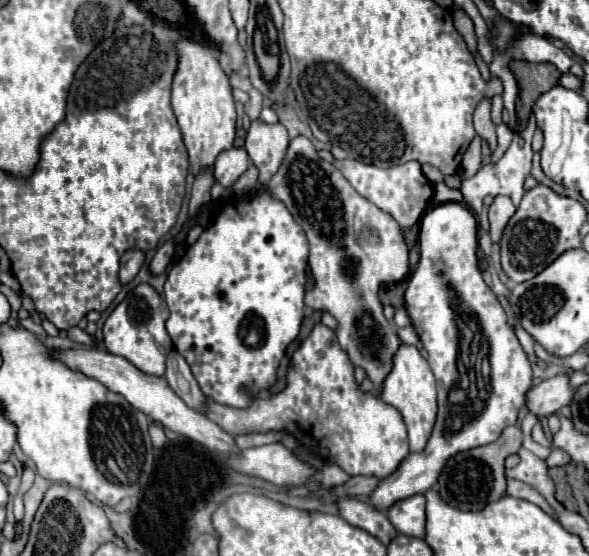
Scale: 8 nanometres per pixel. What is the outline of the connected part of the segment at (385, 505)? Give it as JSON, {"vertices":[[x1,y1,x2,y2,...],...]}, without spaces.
{"vertices":[[447,201,429,209,423,215,419,231,421,259,409,277,409,285,405,291,405,309,423,347,429,353,427,361,431,365,433,375,437,377,439,413,425,449,419,453,409,453,401,461,397,471,385,477,373,491,371,505,375,505,381,511,389,509,399,499,407,499,409,495,429,491,437,483,441,467,445,467,449,457,497,441,501,431,507,425,513,425,517,421,519,411,525,407,525,393,531,387,533,369,527,353,515,337,515,331,507,323,505,309,501,307,497,295,483,281,483,275,479,271,477,247,477,219,465,203]]}

